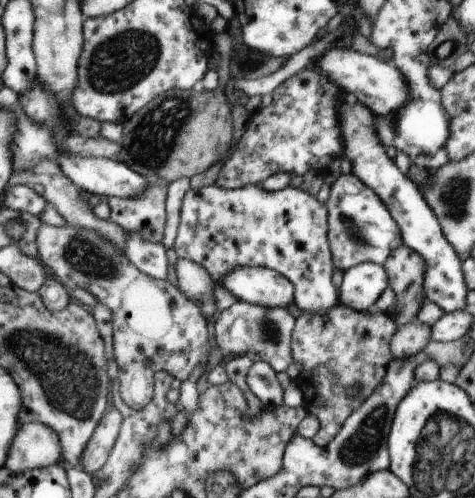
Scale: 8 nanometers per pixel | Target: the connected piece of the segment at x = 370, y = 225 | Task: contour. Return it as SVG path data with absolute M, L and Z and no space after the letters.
M352 172L339 175L330 185L324 205L327 212L327 244L331 250L333 266L340 272L362 262L382 265L393 250L403 245L400 228L383 200Z

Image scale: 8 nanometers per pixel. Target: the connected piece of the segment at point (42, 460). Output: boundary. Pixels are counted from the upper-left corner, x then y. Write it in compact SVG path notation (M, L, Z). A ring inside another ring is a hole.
M36 422L20 425L9 446L3 468L13 474L51 466L60 461L59 442L53 430Z

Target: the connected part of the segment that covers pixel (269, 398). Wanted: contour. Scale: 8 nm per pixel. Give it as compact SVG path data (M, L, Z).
M265 361L252 363L246 372L245 382L263 408L272 408L282 404L282 389L277 383L275 373Z

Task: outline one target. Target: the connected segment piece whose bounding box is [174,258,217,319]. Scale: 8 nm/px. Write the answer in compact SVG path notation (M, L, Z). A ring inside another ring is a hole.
M177 258L174 264L175 282L191 302L199 302L201 314L211 318L217 314L213 298L213 280L202 266L187 259Z

